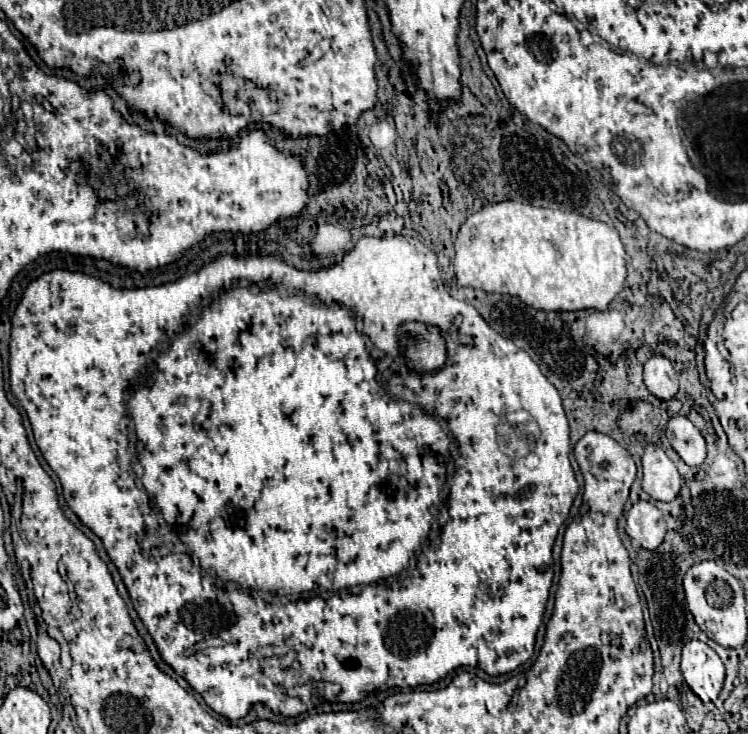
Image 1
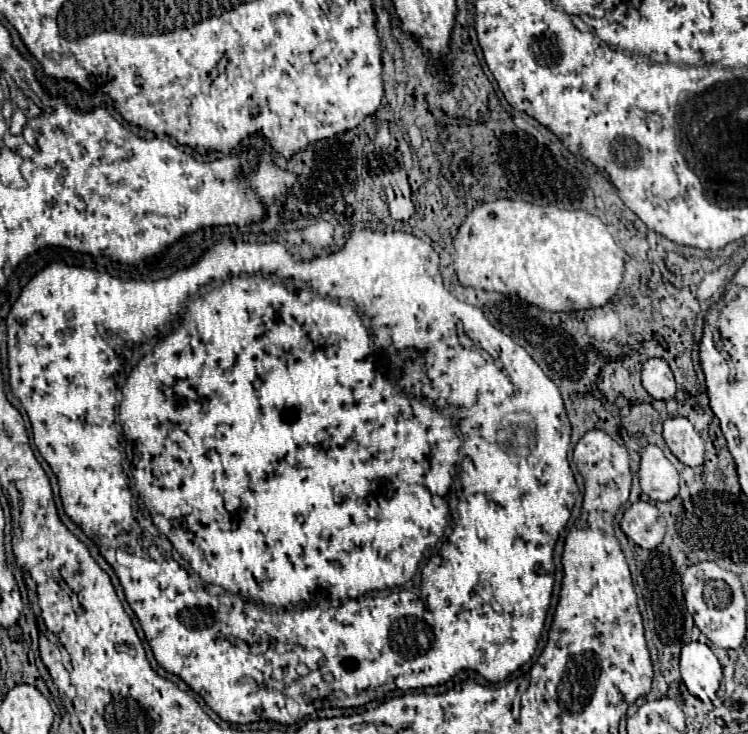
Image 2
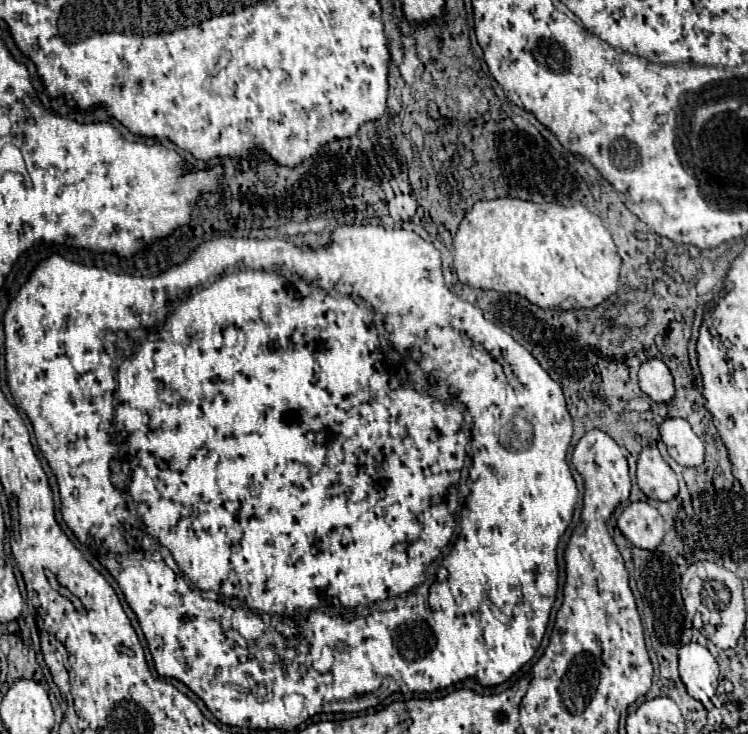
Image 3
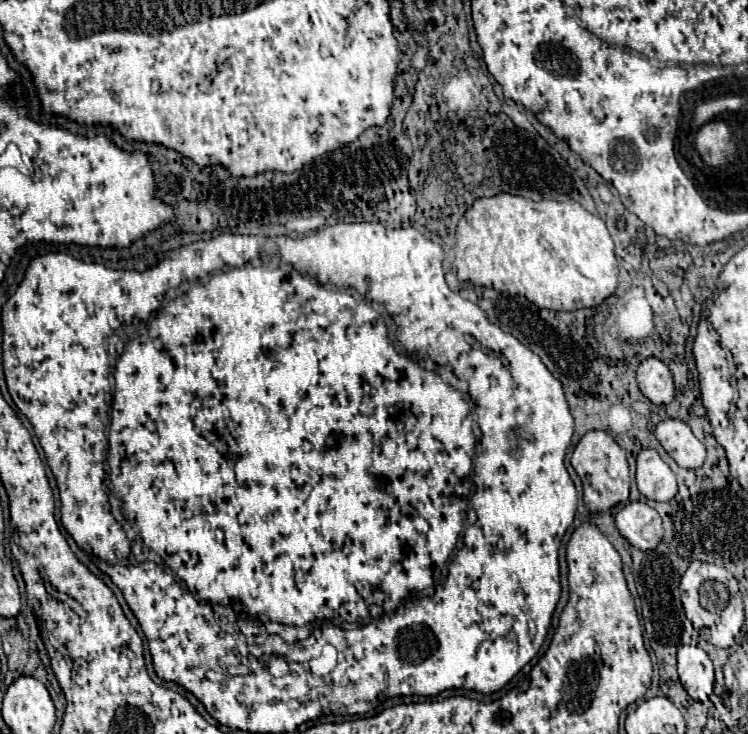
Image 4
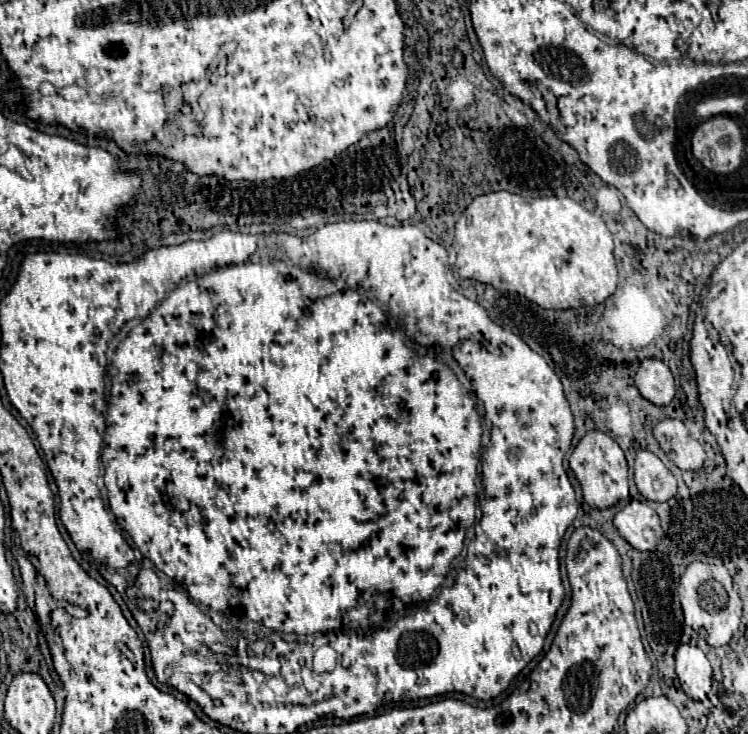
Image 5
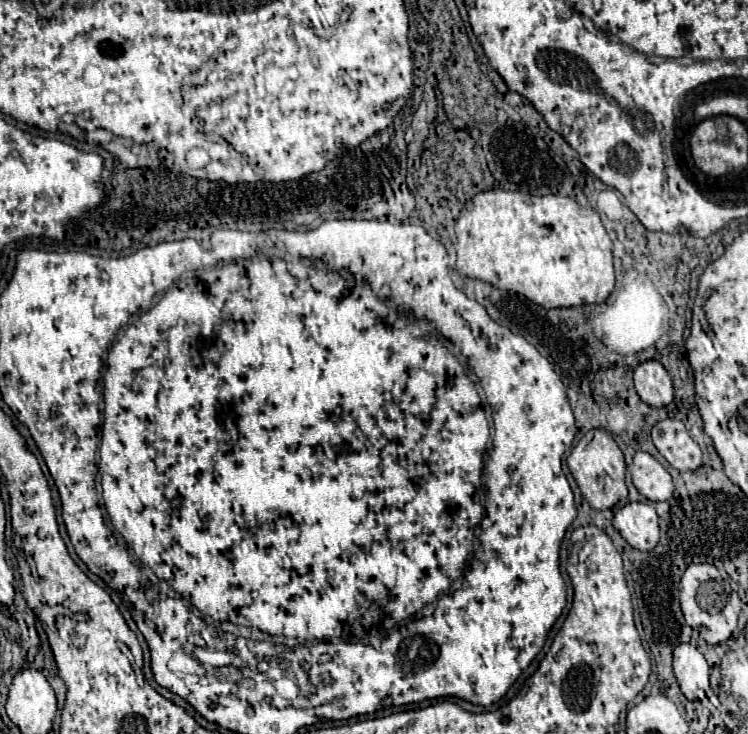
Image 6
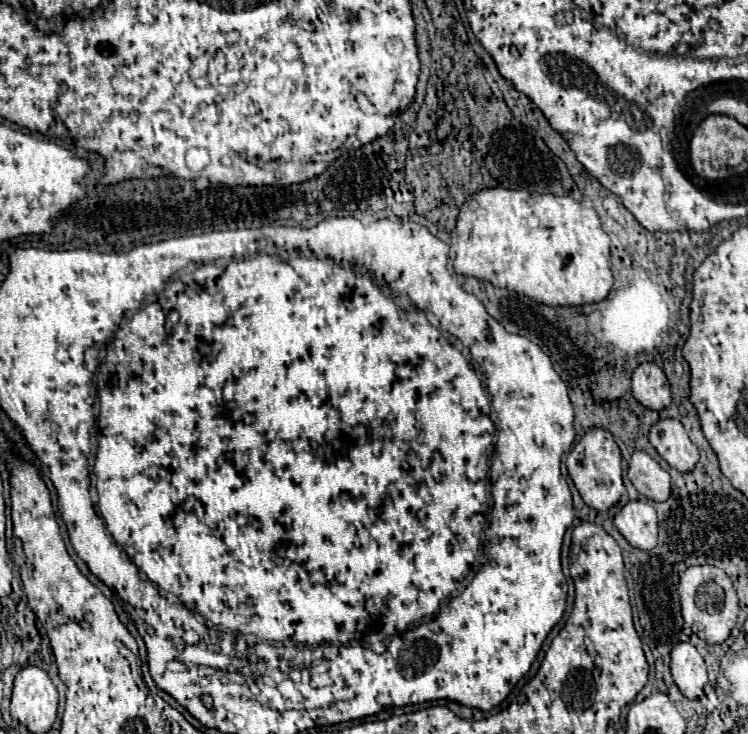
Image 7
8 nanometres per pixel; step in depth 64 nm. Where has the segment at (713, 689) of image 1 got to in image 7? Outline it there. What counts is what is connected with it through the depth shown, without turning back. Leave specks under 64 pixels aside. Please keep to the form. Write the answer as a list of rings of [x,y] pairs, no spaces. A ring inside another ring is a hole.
[[[688,642],[676,644],[670,652],[670,658],[672,658],[670,672],[680,692],[690,700],[704,696],[704,686],[708,682],[708,676],[706,676],[704,658],[698,654],[698,650]]]

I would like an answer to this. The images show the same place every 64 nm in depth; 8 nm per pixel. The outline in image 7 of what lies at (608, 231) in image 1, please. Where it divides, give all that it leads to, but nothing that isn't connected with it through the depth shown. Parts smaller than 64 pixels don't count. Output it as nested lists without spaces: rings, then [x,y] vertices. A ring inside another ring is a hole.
[[[488,188],[470,196],[458,214],[458,238],[454,270],[458,274],[488,280],[498,288],[508,288],[546,306],[580,306],[600,302],[612,288],[610,240],[600,228],[596,210],[570,196],[528,194],[524,190]]]

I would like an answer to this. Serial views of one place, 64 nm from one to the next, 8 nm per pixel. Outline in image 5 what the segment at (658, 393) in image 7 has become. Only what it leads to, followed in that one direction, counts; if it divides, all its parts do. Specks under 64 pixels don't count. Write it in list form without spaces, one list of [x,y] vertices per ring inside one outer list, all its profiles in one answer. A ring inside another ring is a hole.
[[[656,358],[642,360],[642,364],[634,376],[634,382],[636,382],[638,392],[656,406],[666,406],[674,398],[672,372],[664,362],[660,362]]]

